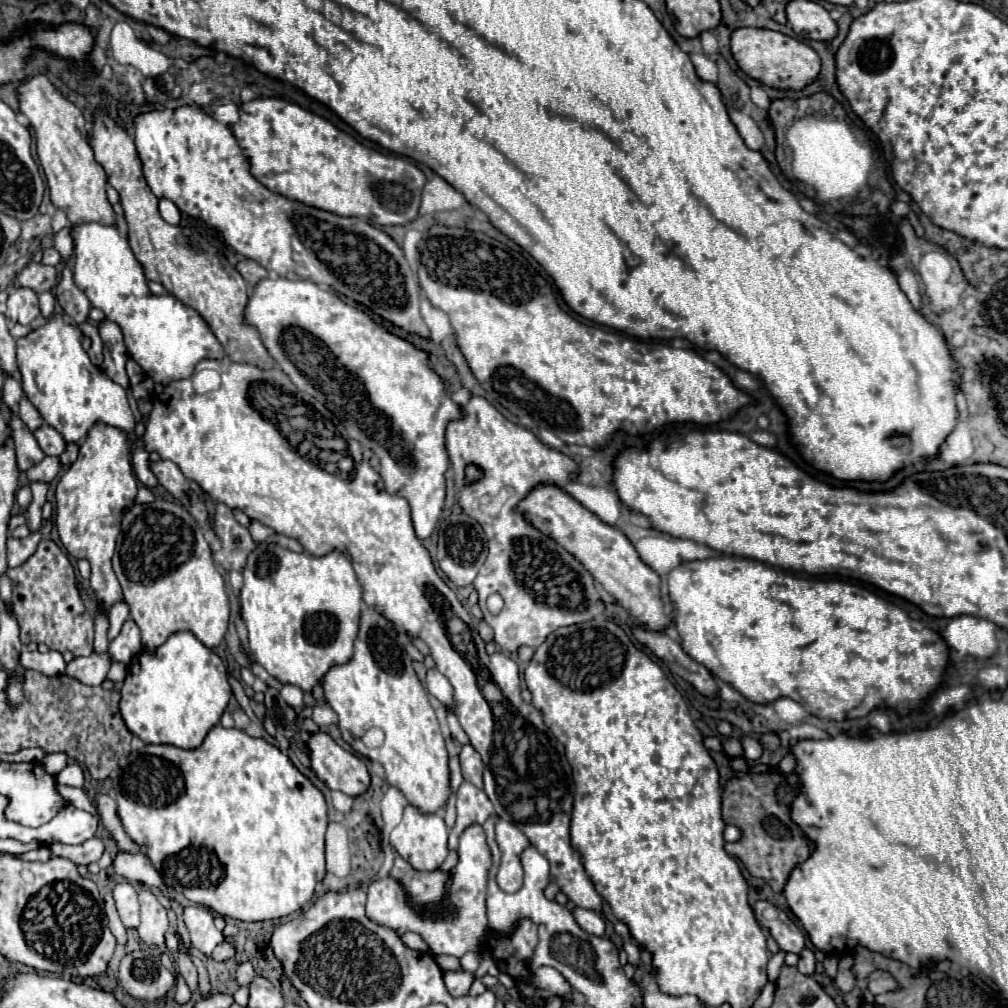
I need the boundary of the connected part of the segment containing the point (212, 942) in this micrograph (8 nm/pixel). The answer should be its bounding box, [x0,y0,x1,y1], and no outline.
[183,905,225,955]

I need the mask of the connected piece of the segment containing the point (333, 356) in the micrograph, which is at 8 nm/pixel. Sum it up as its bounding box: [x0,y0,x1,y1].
[245,271,463,539]

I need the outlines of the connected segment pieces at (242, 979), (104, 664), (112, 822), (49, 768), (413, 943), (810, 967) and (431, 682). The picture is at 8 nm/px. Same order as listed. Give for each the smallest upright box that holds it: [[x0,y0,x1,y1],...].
[[235,961,255,985],[67,653,111,685],[97,795,141,851],[41,753,69,775],[401,933,429,951],[797,949,815,975],[425,669,455,711]]

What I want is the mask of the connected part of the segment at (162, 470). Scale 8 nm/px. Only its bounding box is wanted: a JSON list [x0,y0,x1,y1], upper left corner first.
[149,459,189,503]

